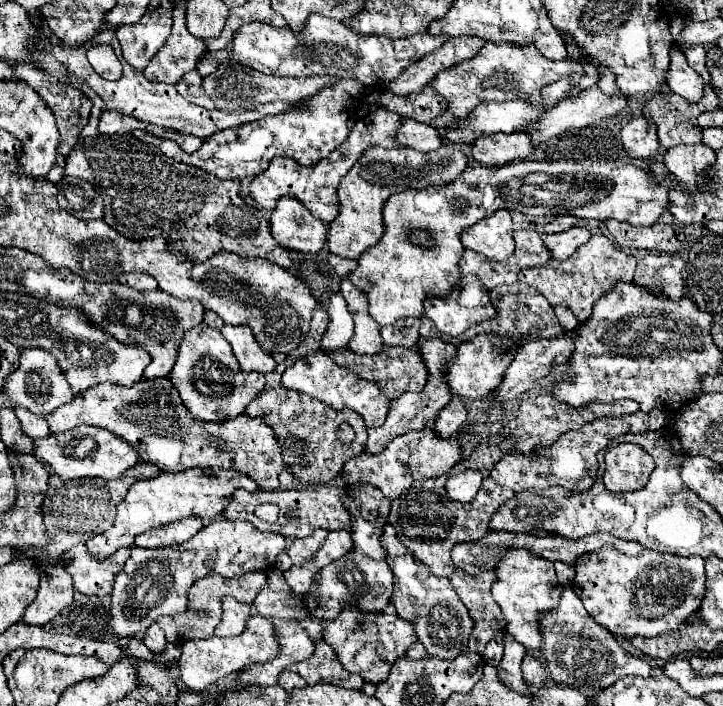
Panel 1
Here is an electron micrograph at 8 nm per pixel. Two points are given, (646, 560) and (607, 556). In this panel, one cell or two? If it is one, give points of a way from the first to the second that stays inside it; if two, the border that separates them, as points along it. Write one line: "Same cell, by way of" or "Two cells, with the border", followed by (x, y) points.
Same cell, by way of (643, 561)

